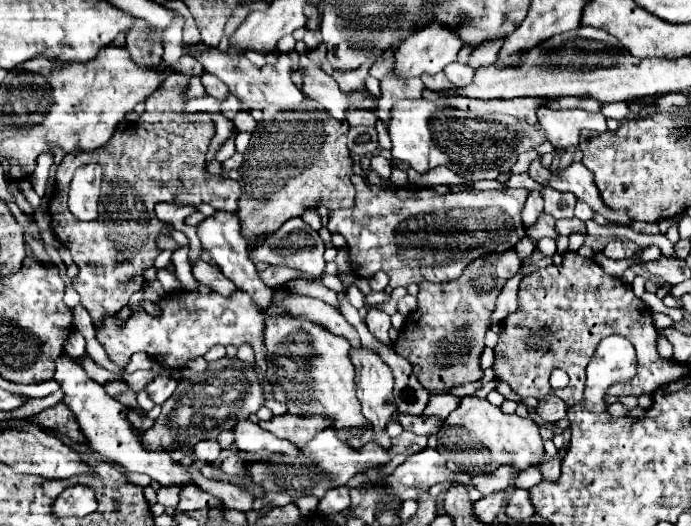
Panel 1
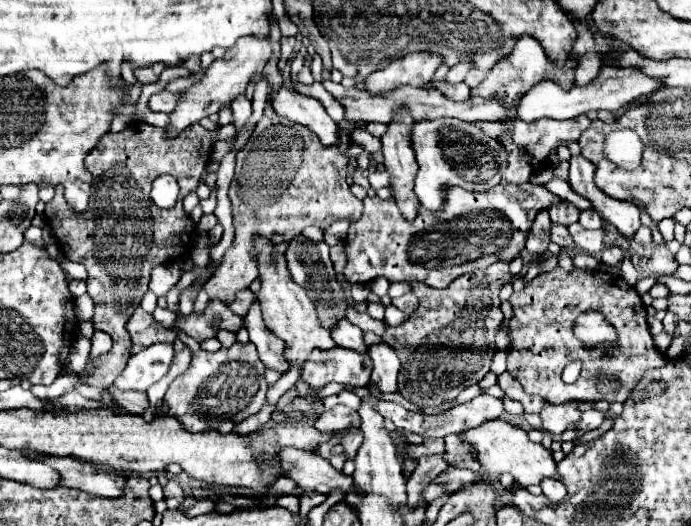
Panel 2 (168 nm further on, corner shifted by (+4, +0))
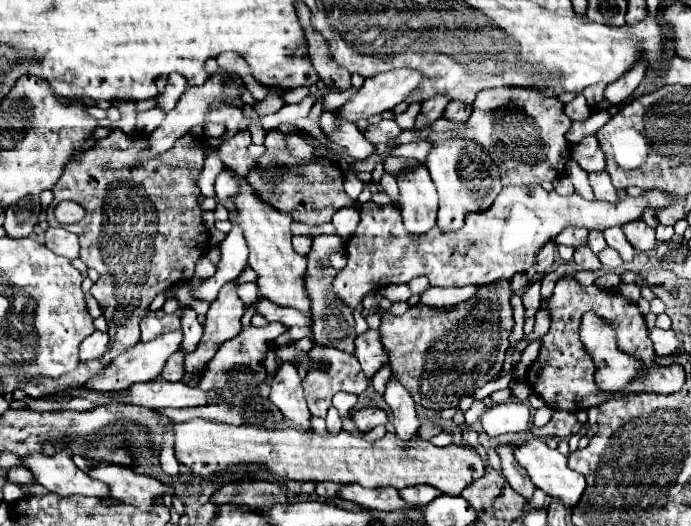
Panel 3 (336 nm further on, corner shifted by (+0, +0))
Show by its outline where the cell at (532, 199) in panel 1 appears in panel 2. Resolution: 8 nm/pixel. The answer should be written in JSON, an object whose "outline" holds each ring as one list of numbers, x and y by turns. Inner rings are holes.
{"outline":[[541,213,537,215,537,221,533,223,533,229,529,233,529,241,527,241,527,251,541,257,547,253,547,247,551,243,551,219,549,213]]}

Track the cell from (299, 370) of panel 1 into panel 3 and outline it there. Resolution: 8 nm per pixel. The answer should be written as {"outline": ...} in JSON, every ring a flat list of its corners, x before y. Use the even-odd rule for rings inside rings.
{"outline":[[241,179,241,193,235,199,235,207,239,211,239,223,243,235,249,245,249,265,257,273,259,293,279,307,293,307,297,311,309,311,311,299,303,285,303,275,307,269,305,257,295,253,291,247,291,223,293,219,287,213,273,209,271,205,263,203,255,191]]}

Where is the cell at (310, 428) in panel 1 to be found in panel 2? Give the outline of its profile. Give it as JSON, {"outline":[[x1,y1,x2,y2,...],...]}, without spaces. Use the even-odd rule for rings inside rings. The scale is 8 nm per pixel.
{"outline":[[335,405,331,411,321,413,321,417,315,421,315,427,323,433,341,431,341,429,347,429,349,425,361,425,361,417,357,411,345,405]]}

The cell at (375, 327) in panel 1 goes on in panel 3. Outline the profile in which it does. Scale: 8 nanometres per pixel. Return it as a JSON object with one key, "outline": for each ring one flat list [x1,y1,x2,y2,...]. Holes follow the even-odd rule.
{"outline":[[389,377,389,381,385,383,385,403,389,405,389,409,395,415,395,433,399,439,409,441,417,429,419,429,419,421,417,421,417,413,415,413,415,403,411,399,411,395,407,393,407,389,397,381,397,377]]}

